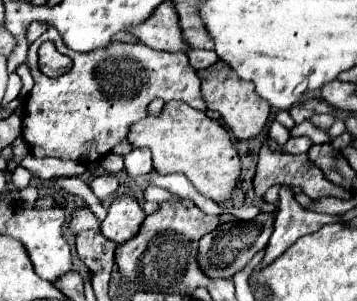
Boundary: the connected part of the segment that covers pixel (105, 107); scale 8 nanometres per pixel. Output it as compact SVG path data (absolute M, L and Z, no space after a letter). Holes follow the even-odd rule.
M48 25L30 45L28 69L34 77L34 87L24 103L22 137L34 157L70 159L84 165L96 163L104 157L100 151L112 151L112 147L126 137L128 127L146 117L146 107L156 97L166 103L178 99L198 111L206 111L200 79L182 51L168 53L150 49L144 43L116 41L90 53L76 53L64 47L56 27ZM46 39L74 61L74 67L56 79L46 77L38 69L38 47Z

